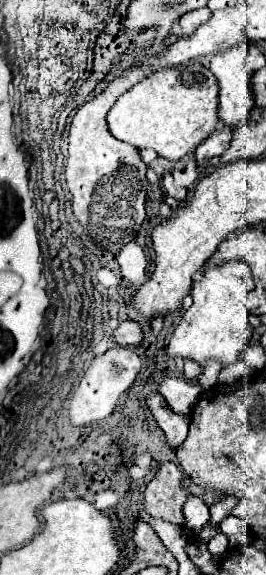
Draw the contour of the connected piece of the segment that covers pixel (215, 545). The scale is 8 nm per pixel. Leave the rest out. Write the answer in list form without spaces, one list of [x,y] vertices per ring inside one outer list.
[[[218,532],[218,534],[208,542],[208,550],[210,550],[212,554],[224,554],[224,552],[228,550],[228,538]]]

